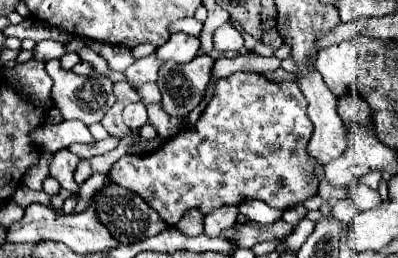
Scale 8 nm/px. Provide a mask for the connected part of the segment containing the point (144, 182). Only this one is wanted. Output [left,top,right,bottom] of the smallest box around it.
[110,72,318,226]

